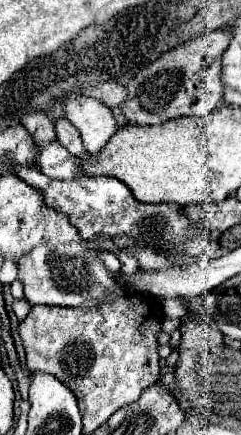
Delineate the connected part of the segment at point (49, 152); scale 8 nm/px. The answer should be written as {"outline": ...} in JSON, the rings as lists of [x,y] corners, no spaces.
{"outline":[[[56,140],[40,146],[34,164],[42,174],[54,180],[72,180],[80,172],[78,158],[72,158]]]}

